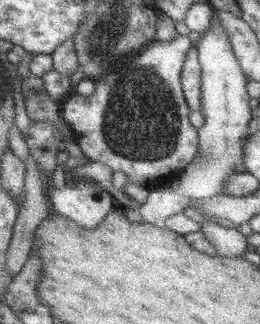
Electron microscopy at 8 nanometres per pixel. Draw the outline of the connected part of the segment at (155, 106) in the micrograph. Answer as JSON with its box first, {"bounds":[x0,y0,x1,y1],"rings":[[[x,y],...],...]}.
{"bounds":[63,35,201,188],"rings":[[[178,35],[172,41],[154,41],[142,52],[128,57],[114,72],[95,81],[96,88],[89,96],[74,93],[63,105],[63,118],[75,132],[78,145],[90,161],[108,165],[114,172],[128,174],[128,183],[158,188],[163,182],[191,165],[199,152],[201,141],[199,130],[192,125],[191,107],[183,90],[183,70],[192,47],[196,42],[188,35]]]}

